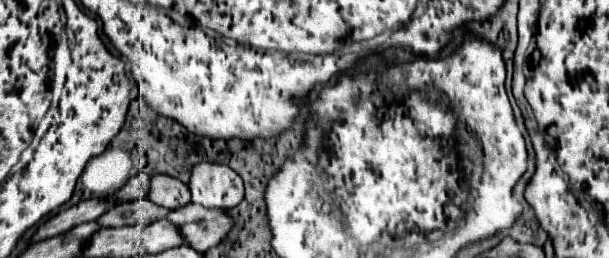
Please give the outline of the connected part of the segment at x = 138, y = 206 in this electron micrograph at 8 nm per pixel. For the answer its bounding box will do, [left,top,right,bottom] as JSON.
[97,199,171,227]

